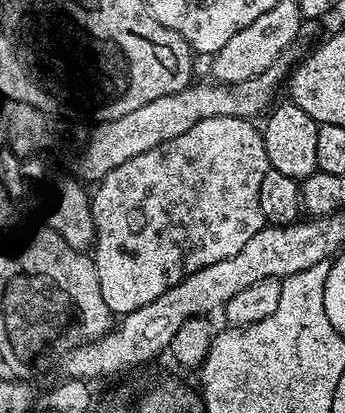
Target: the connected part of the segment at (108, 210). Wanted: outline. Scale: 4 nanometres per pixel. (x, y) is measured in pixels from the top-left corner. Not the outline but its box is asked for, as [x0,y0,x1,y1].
[91,116,269,316]

